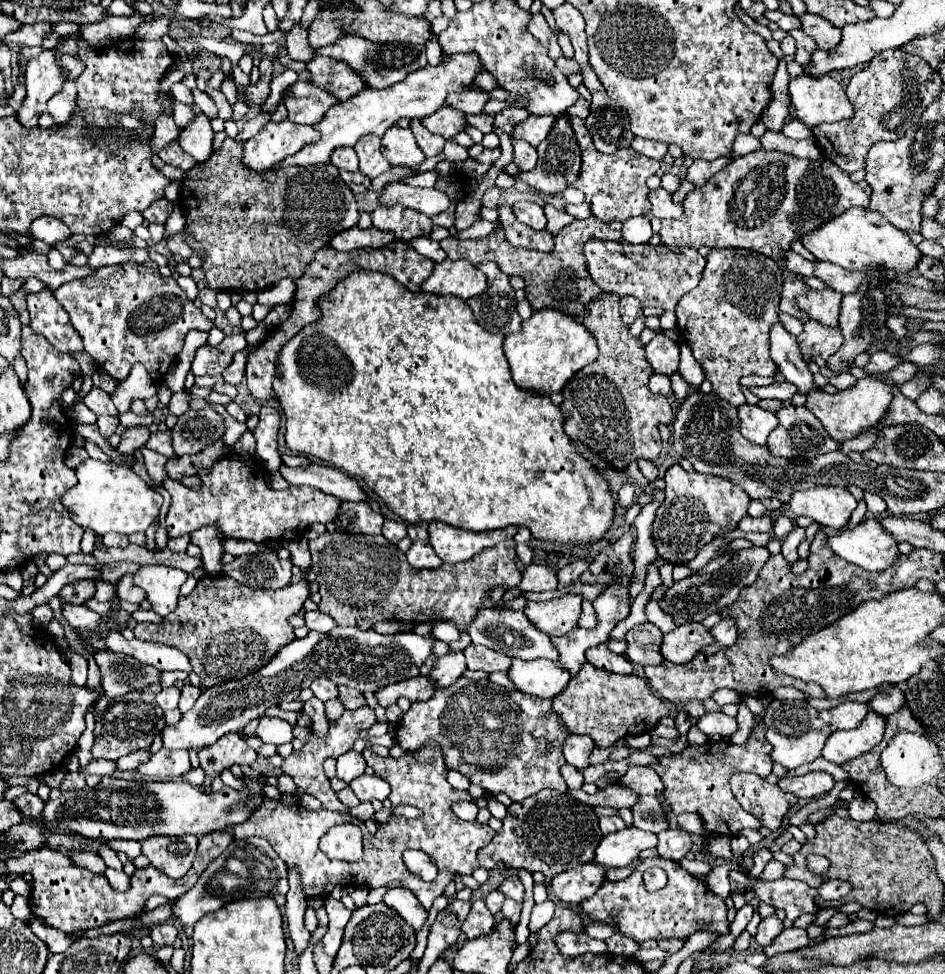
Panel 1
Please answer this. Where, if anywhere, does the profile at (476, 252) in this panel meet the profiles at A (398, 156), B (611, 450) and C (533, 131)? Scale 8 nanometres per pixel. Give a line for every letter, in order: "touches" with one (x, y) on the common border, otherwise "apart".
A: apart
B: touches (587, 303)
C: apart

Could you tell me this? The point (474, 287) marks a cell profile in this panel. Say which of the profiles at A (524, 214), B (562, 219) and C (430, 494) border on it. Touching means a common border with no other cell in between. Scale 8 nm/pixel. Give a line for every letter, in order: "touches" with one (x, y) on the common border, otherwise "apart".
A: apart
B: apart
C: touches (443, 295)

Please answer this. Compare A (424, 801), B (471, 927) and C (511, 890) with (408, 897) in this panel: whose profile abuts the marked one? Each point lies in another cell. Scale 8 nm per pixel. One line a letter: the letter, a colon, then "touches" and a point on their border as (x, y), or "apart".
A: touches (415, 896)
B: apart
C: apart

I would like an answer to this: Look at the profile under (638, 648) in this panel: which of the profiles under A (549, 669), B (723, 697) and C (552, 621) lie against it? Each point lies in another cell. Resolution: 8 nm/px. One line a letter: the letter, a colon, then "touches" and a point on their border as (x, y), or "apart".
A: apart
B: apart
C: apart

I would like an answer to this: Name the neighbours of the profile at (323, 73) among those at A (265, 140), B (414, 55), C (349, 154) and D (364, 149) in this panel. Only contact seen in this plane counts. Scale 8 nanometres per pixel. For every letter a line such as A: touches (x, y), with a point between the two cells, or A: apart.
A: apart
B: touches (347, 64)
C: apart
D: apart

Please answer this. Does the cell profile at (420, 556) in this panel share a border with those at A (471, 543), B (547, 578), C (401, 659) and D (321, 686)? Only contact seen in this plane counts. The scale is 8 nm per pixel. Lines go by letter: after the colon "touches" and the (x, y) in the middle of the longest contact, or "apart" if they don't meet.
A: touches (435, 551)
B: apart
C: apart
D: apart

